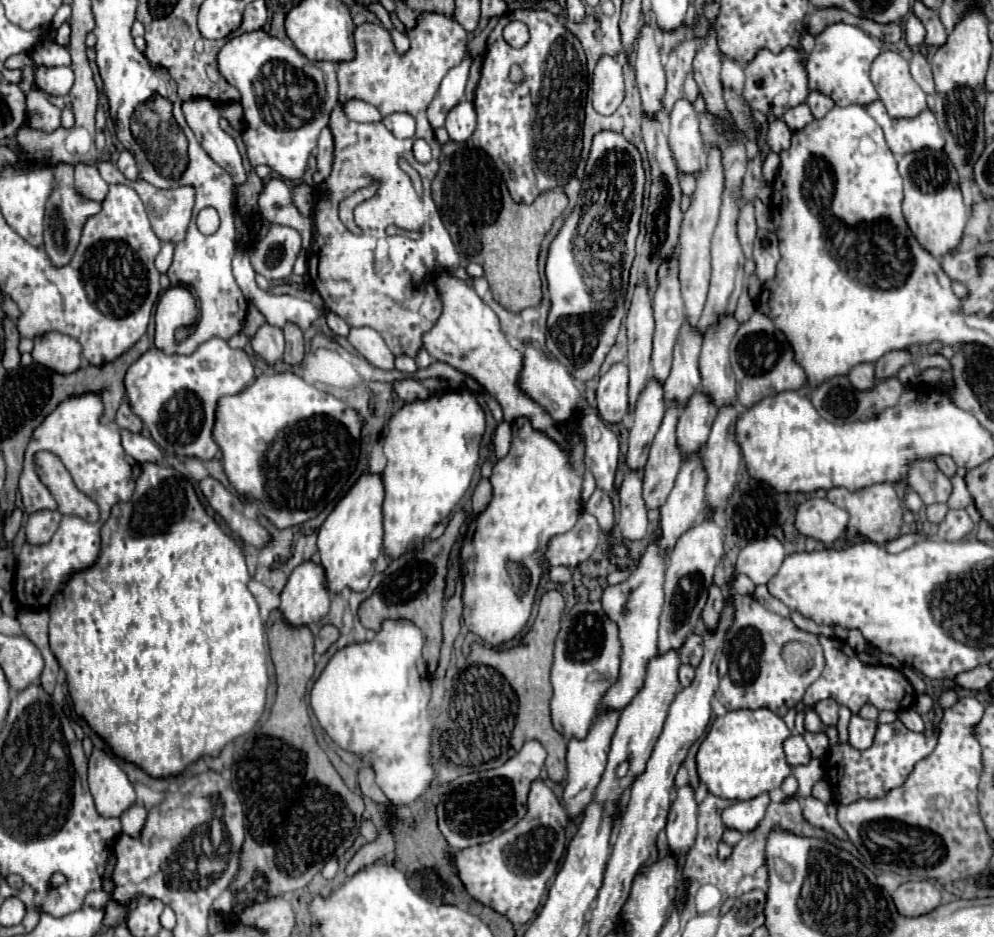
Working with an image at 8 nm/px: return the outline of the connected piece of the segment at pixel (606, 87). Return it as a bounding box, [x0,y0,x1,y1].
[592,55,624,115]

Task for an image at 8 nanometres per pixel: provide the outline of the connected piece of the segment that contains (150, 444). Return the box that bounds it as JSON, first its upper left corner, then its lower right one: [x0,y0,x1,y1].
[120,431,162,463]

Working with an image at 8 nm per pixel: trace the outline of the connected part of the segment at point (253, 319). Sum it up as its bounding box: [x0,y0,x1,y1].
[244,305,266,335]

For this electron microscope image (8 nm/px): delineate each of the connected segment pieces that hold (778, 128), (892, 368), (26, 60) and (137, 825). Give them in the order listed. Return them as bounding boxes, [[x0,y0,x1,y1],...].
[[768,119,792,153],[876,349,912,379],[4,53,34,69],[122,805,146,837]]

